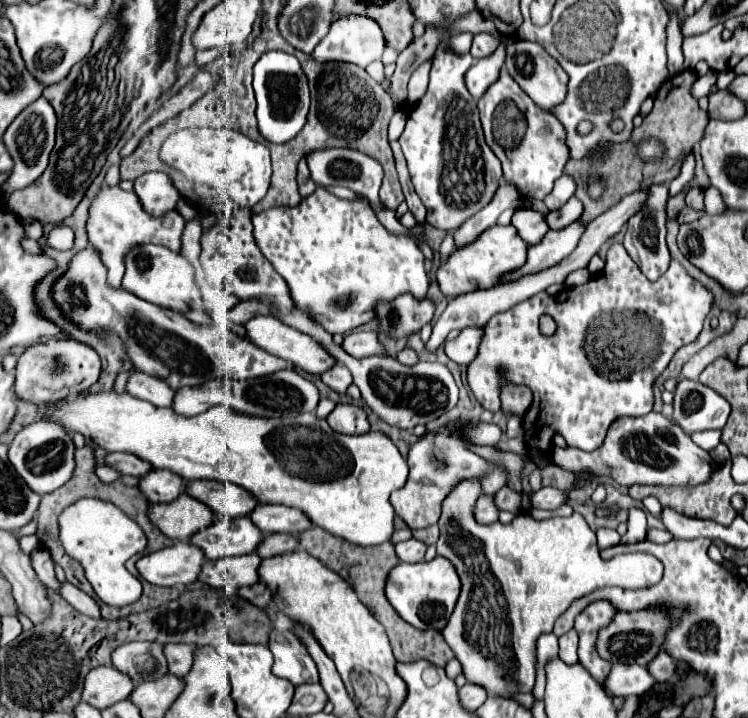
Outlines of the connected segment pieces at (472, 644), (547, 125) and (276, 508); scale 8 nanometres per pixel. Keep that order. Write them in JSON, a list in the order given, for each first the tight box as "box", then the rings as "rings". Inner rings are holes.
[{"box":[438,480,662,698],"rings":[[[466,480],[446,498],[442,508],[438,556],[454,564],[462,582],[460,598],[442,636],[460,660],[462,674],[470,684],[482,686],[490,696],[512,698],[518,692],[532,692],[536,682],[536,640],[540,634],[552,632],[556,618],[574,600],[606,586],[648,588],[660,582],[662,562],[642,552],[602,560],[596,534],[576,512],[570,518],[548,520],[534,520],[526,514],[516,516],[512,524],[505,526],[478,524],[472,516],[478,496],[478,484]],[[450,522],[456,524],[462,536],[478,540],[484,560],[472,560],[472,556],[458,554],[446,544]]]},{"box":[478,72,570,200],"rings":[[[500,72],[500,78],[478,100],[478,110],[486,142],[502,162],[504,178],[514,182],[522,196],[534,196],[542,200],[562,176],[564,164],[570,160],[562,124],[558,124],[558,120],[548,110],[538,108],[506,72]]]},{"box":[248,504,310,536],"rings":[[[258,504],[258,508],[254,508],[248,518],[264,536],[274,532],[296,534],[310,528],[310,520],[306,520],[302,512],[296,508],[286,508],[282,504]]]}]

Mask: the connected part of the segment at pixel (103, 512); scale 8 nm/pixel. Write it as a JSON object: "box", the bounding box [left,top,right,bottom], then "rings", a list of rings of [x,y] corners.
{"box":[60,498,146,606],"rings":[[[82,498],[60,514],[60,542],[68,556],[80,562],[96,596],[108,606],[128,606],[142,594],[142,584],[126,570],[126,560],[146,548],[146,536],[120,508],[110,502]]]}

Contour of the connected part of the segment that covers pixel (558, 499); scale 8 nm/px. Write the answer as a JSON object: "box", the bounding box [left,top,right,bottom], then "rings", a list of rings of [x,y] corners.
{"box":[530,488,566,510],"rings":[[[540,488],[540,490],[532,490],[530,492],[530,504],[532,508],[542,508],[542,510],[554,510],[560,504],[566,502],[566,492],[558,490],[558,488]]]}

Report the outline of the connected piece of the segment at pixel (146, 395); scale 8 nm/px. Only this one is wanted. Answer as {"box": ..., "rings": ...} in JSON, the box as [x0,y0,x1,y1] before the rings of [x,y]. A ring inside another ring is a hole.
{"box":[126,372,174,406],"rings":[[[132,372],[126,382],[126,392],[134,398],[152,402],[154,406],[170,406],[170,400],[174,398],[174,390],[166,388],[164,380],[158,380],[156,376],[146,376],[140,372]]]}

